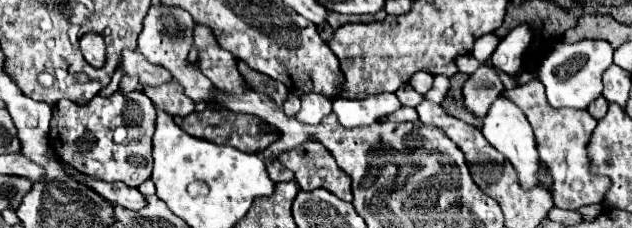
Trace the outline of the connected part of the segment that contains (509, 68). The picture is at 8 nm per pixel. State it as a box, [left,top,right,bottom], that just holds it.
[491,24,533,76]

